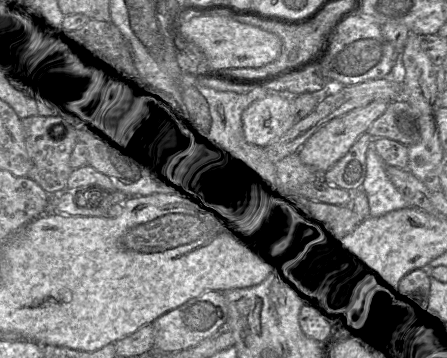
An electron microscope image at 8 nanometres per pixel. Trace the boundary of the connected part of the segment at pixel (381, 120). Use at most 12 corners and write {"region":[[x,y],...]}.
{"region":[[405,100],[389,102],[371,124],[372,137],[406,147],[421,138],[416,111]]}

